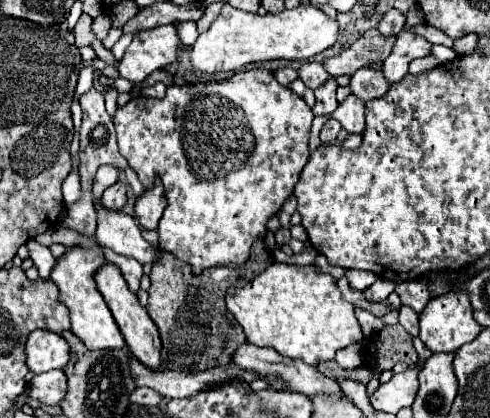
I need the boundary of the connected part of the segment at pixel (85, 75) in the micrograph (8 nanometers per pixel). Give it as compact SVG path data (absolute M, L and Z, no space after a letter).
M96 59L93 65L82 67L78 73L78 82L74 91L73 99L81 96L93 87L93 79L96 71L103 70L108 65L100 60Z

